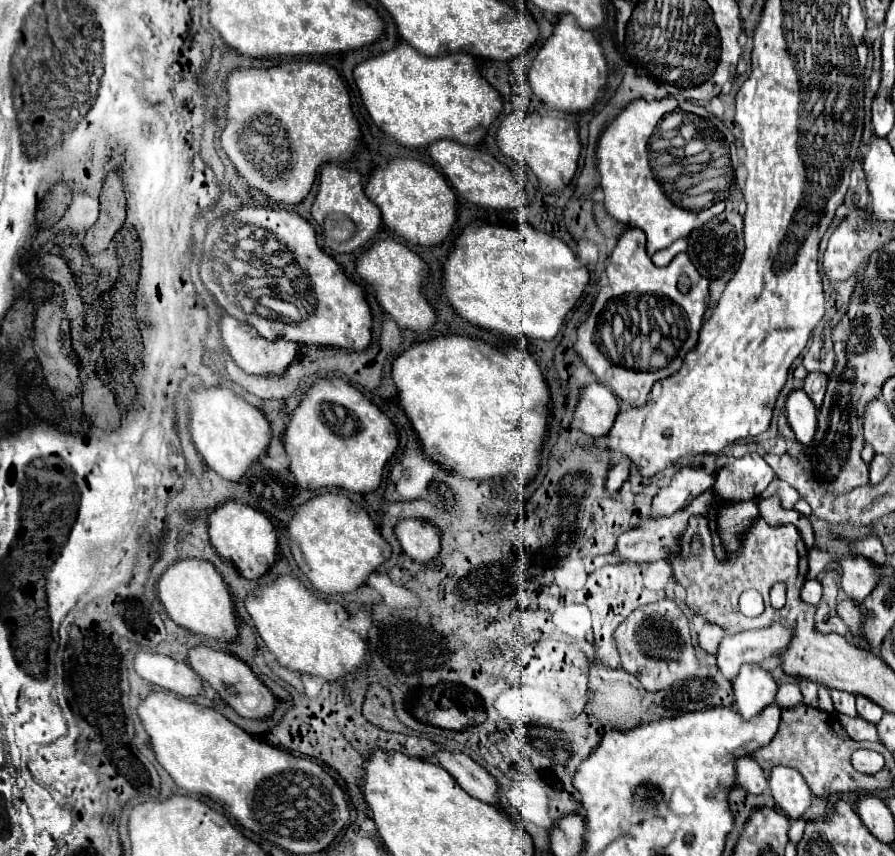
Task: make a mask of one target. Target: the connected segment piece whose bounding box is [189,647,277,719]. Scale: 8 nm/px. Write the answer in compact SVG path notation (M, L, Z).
M193 647L189 651L189 665L193 667L193 671L197 671L197 675L201 679L205 679L219 695L225 703L229 703L241 717L247 719L265 719L275 711L277 699L273 697L273 693L253 675L253 671L249 669L249 665L229 653L223 651L213 651L209 647Z

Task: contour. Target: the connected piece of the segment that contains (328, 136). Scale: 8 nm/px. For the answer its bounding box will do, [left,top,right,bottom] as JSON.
[221,61,361,205]

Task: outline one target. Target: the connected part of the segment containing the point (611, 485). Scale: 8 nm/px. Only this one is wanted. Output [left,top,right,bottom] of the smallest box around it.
[607,459,631,493]

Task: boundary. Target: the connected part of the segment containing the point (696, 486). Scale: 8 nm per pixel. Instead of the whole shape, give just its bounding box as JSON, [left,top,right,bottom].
[651,467,713,515]

